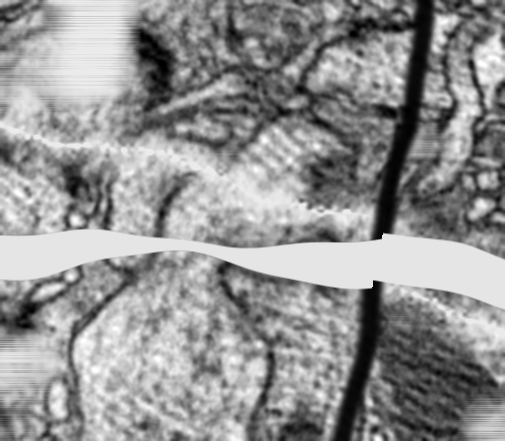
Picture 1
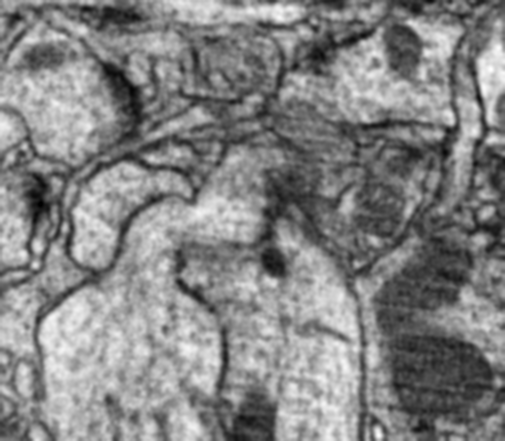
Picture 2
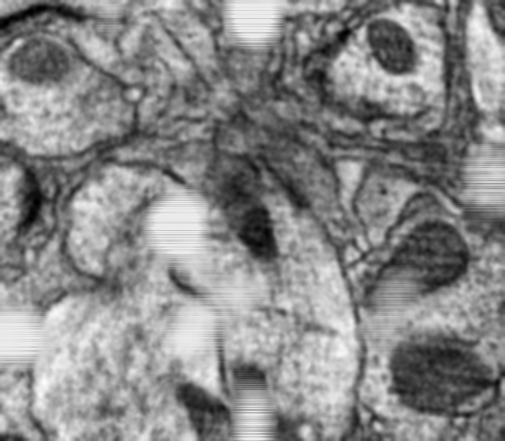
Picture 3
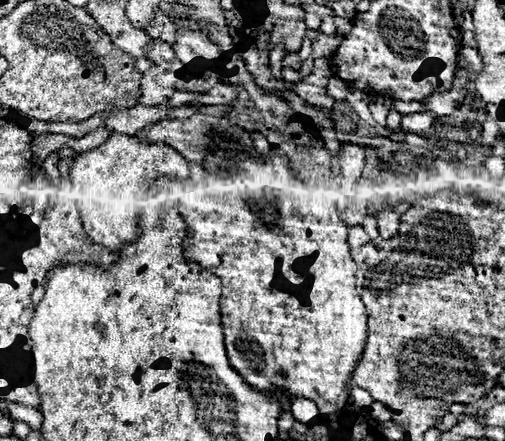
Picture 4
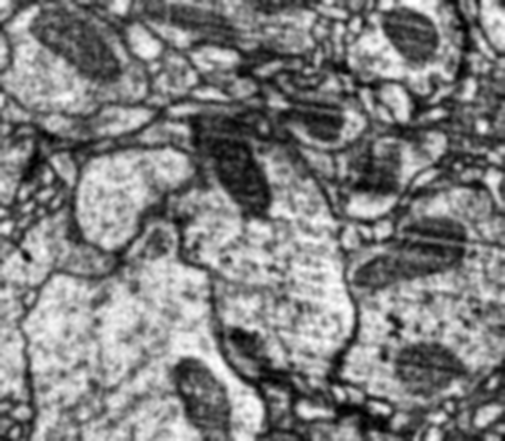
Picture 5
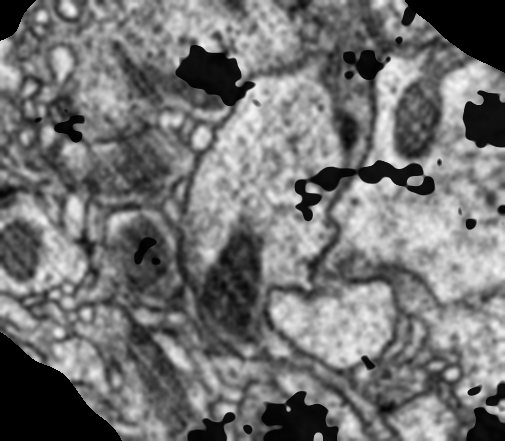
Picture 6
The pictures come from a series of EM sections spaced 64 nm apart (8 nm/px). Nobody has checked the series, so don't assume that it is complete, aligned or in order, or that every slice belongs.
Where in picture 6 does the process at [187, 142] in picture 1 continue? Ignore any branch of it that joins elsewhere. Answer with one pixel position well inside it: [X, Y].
[342, 322]

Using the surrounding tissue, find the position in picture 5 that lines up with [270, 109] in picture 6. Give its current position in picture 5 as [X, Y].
[317, 306]

